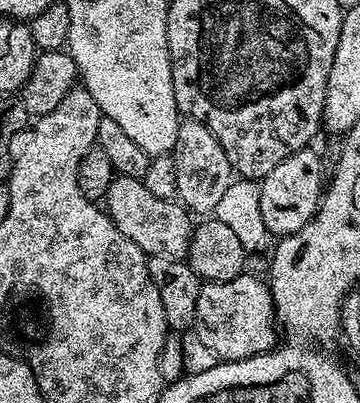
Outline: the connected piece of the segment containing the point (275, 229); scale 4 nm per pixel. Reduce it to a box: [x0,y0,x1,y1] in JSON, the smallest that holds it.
[259,148,326,236]

